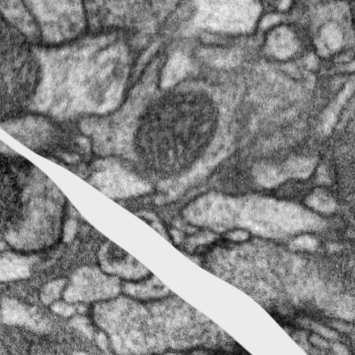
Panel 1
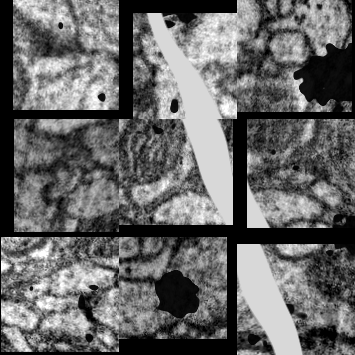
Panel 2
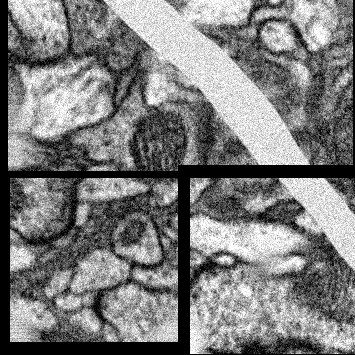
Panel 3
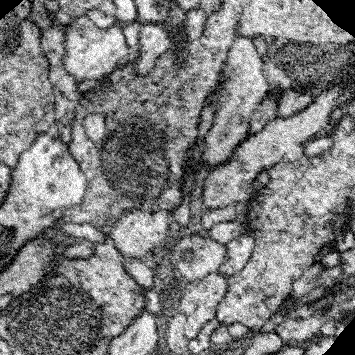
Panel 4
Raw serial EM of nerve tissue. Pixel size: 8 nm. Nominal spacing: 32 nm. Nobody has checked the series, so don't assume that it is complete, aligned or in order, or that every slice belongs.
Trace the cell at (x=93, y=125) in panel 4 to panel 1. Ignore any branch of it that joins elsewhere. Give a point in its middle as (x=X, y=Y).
(x=227, y=7)

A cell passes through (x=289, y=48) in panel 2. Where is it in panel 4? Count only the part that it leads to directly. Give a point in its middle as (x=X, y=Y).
(x=156, y=41)

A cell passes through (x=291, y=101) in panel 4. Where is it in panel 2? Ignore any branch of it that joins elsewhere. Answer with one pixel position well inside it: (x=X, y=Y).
(x=330, y=194)

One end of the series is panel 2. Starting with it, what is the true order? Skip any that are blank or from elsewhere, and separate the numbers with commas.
2, 3, 1, 4

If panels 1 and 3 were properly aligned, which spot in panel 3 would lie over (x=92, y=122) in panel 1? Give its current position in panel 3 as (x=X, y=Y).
(x=84, y=132)

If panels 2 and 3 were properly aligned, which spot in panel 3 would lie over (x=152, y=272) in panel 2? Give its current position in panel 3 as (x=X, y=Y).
(x=171, y=286)

